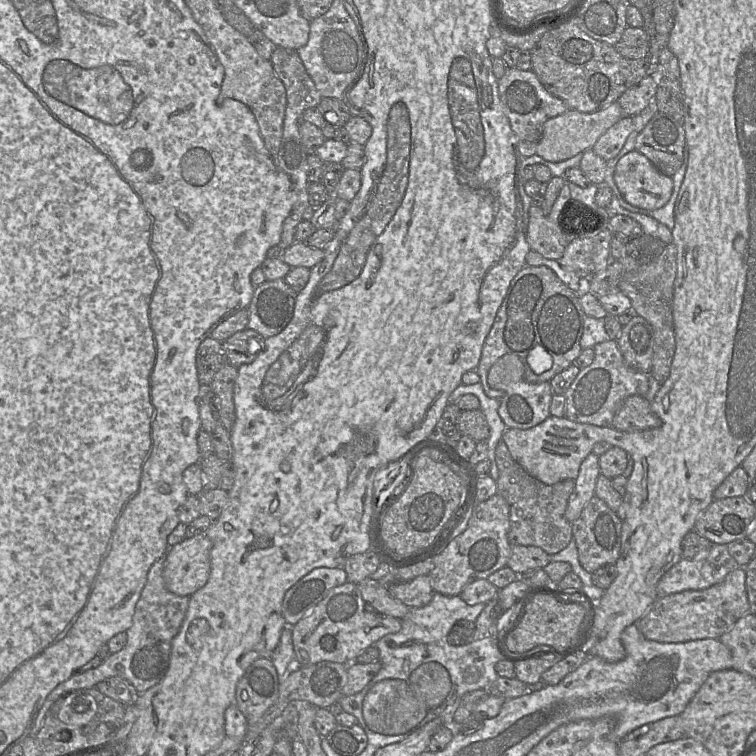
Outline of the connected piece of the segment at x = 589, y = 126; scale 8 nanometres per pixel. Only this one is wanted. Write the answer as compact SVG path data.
M618 102L593 113L582 113L568 109L564 114L544 123L536 154L553 163L568 160L577 154L583 154L586 150L593 149L598 139L622 118L624 118L623 111Z

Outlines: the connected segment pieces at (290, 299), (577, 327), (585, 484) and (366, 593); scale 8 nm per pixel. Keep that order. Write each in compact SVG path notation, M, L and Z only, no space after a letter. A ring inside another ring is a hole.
M283 279L264 281L255 288L247 307L247 328L257 331L264 339L280 333L293 316L296 294Z
M525 266L521 269L511 281L497 311L475 369L485 394L498 400L504 396L505 391L489 386L487 374L490 367L505 354L514 354L521 359L524 364L523 379L530 383L550 382L556 374L572 365L583 350L580 340L585 316L577 293L570 290L550 268ZM537 346L543 347L553 360L552 367L542 373L535 373L527 359L529 352Z
M592 452L580 466L579 474L575 479L575 489L568 501L565 515L570 523L579 518L587 503L595 496L595 486L599 475L599 457Z
M371 578L356 584L365 603L372 605L378 614L401 620L409 612L409 607L393 598L388 588Z

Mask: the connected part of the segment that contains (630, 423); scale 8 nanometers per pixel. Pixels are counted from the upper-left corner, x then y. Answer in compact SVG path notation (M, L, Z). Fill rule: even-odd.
M632 395L625 398L615 412L612 427L625 432L659 428L660 417L652 410L651 402L643 396Z

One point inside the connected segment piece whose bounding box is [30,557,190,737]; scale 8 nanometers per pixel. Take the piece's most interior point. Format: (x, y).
(159, 613)

